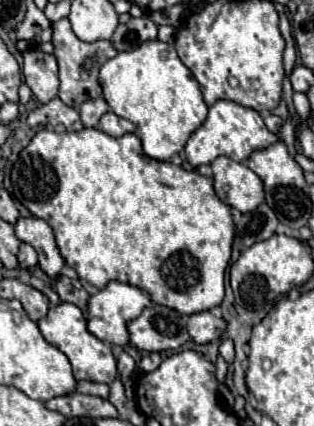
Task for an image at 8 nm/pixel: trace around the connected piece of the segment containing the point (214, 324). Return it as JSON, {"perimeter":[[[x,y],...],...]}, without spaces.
{"perimeter":[[[210,311],[194,313],[188,319],[188,333],[196,343],[210,343],[220,339],[226,331],[226,321],[222,317],[214,317]]]}

